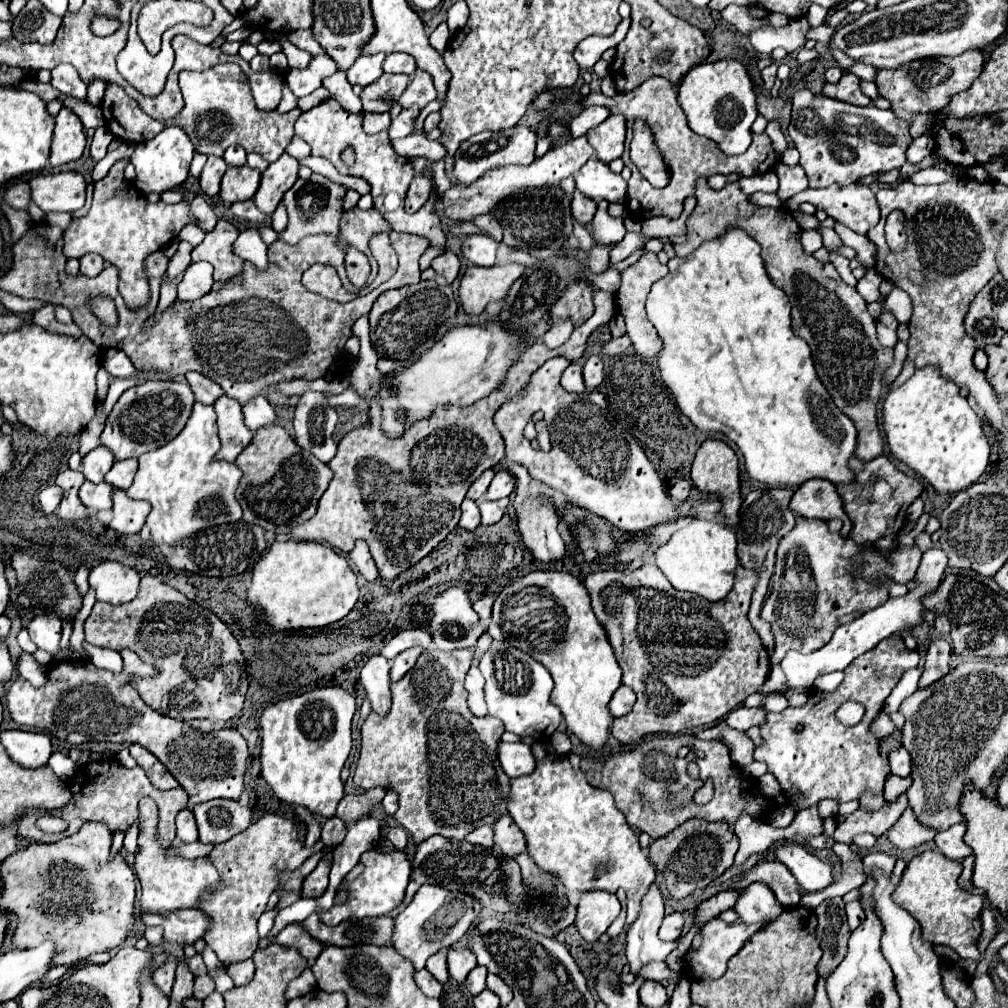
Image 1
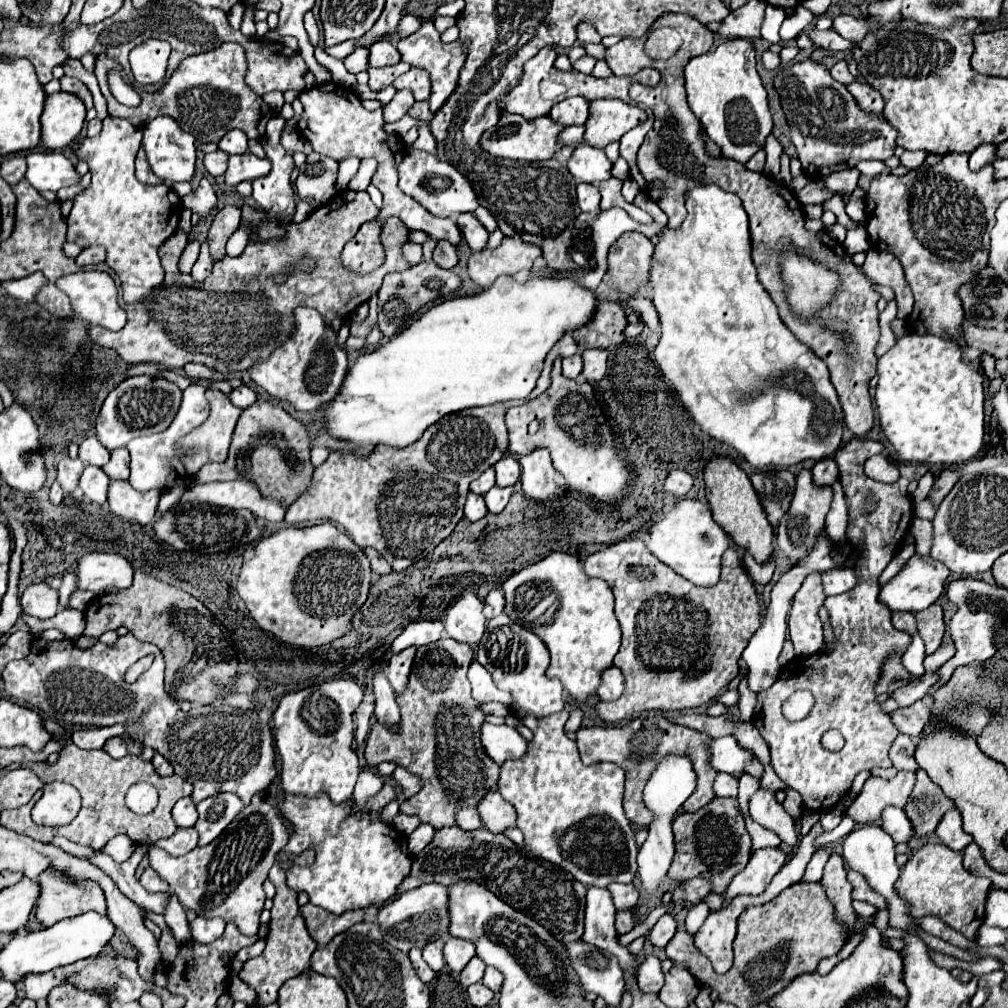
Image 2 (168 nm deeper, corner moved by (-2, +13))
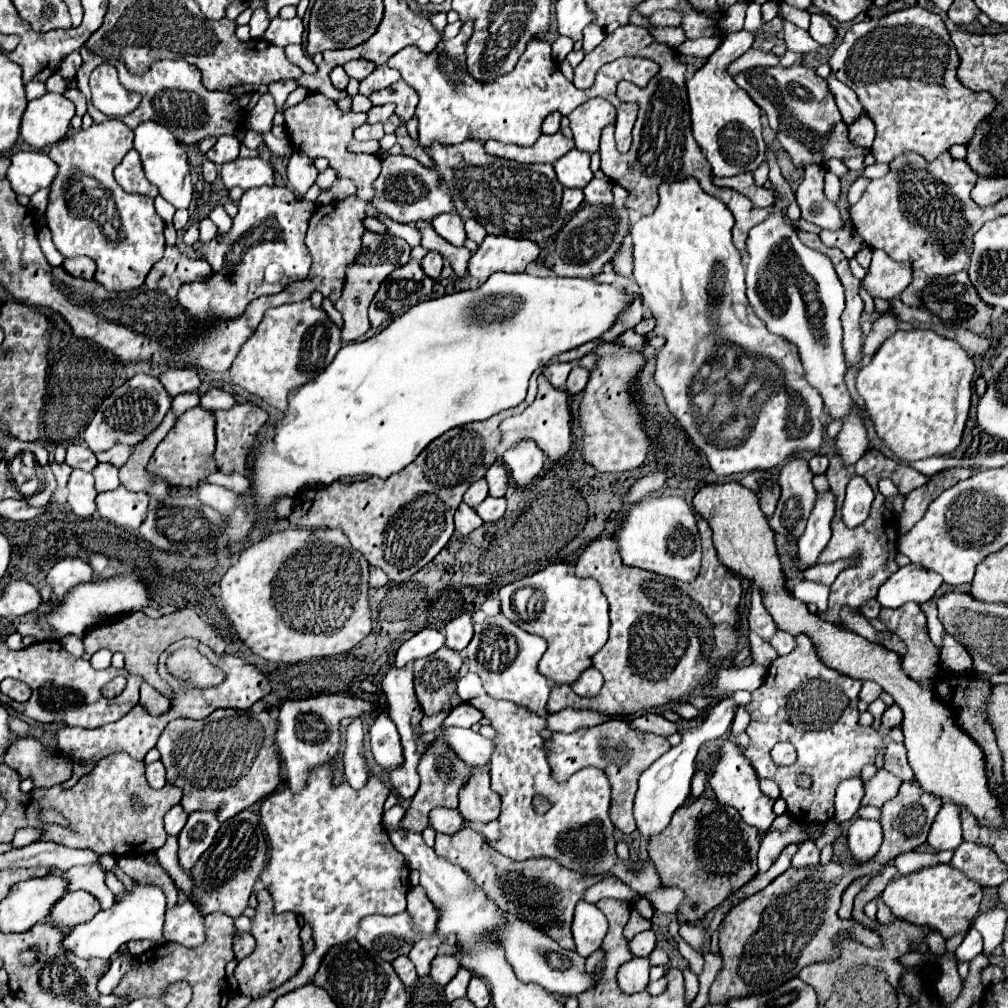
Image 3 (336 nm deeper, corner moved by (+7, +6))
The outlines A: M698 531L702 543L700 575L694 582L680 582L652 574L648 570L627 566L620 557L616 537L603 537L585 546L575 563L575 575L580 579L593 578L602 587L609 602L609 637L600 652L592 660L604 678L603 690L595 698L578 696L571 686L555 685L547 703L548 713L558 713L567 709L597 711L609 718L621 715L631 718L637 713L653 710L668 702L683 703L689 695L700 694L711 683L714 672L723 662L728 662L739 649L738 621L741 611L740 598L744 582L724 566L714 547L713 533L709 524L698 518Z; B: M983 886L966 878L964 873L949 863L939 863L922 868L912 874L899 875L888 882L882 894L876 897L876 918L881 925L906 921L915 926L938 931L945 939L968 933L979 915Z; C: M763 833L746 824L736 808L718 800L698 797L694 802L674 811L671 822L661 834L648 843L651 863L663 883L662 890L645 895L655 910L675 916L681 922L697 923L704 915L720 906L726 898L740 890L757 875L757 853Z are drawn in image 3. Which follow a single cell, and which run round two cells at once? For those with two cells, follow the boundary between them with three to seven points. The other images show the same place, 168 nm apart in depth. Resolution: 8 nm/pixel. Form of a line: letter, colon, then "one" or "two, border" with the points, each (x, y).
A: one
B: two, border (881, 895), (883, 903), (898, 919)
C: two, border (663, 885), (677, 887), (685, 894), (675, 916)

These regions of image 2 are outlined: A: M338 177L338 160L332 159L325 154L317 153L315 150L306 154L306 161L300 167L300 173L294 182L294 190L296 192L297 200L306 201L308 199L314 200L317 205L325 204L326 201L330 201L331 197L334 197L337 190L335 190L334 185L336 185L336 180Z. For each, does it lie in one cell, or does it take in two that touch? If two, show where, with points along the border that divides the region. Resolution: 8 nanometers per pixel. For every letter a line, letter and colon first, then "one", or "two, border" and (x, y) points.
A: one

